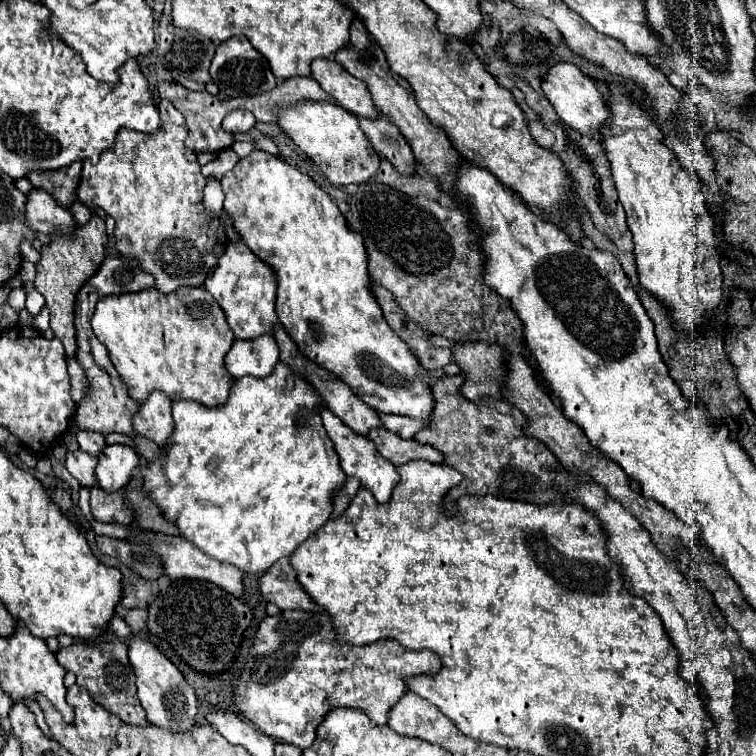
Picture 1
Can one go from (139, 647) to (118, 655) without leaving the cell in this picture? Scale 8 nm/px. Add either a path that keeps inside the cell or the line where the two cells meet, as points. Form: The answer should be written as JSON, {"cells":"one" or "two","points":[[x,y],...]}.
{"cells":"two","points":[[128,643],[128,658],[136,675],[135,683],[138,700],[146,711],[149,725]]}

